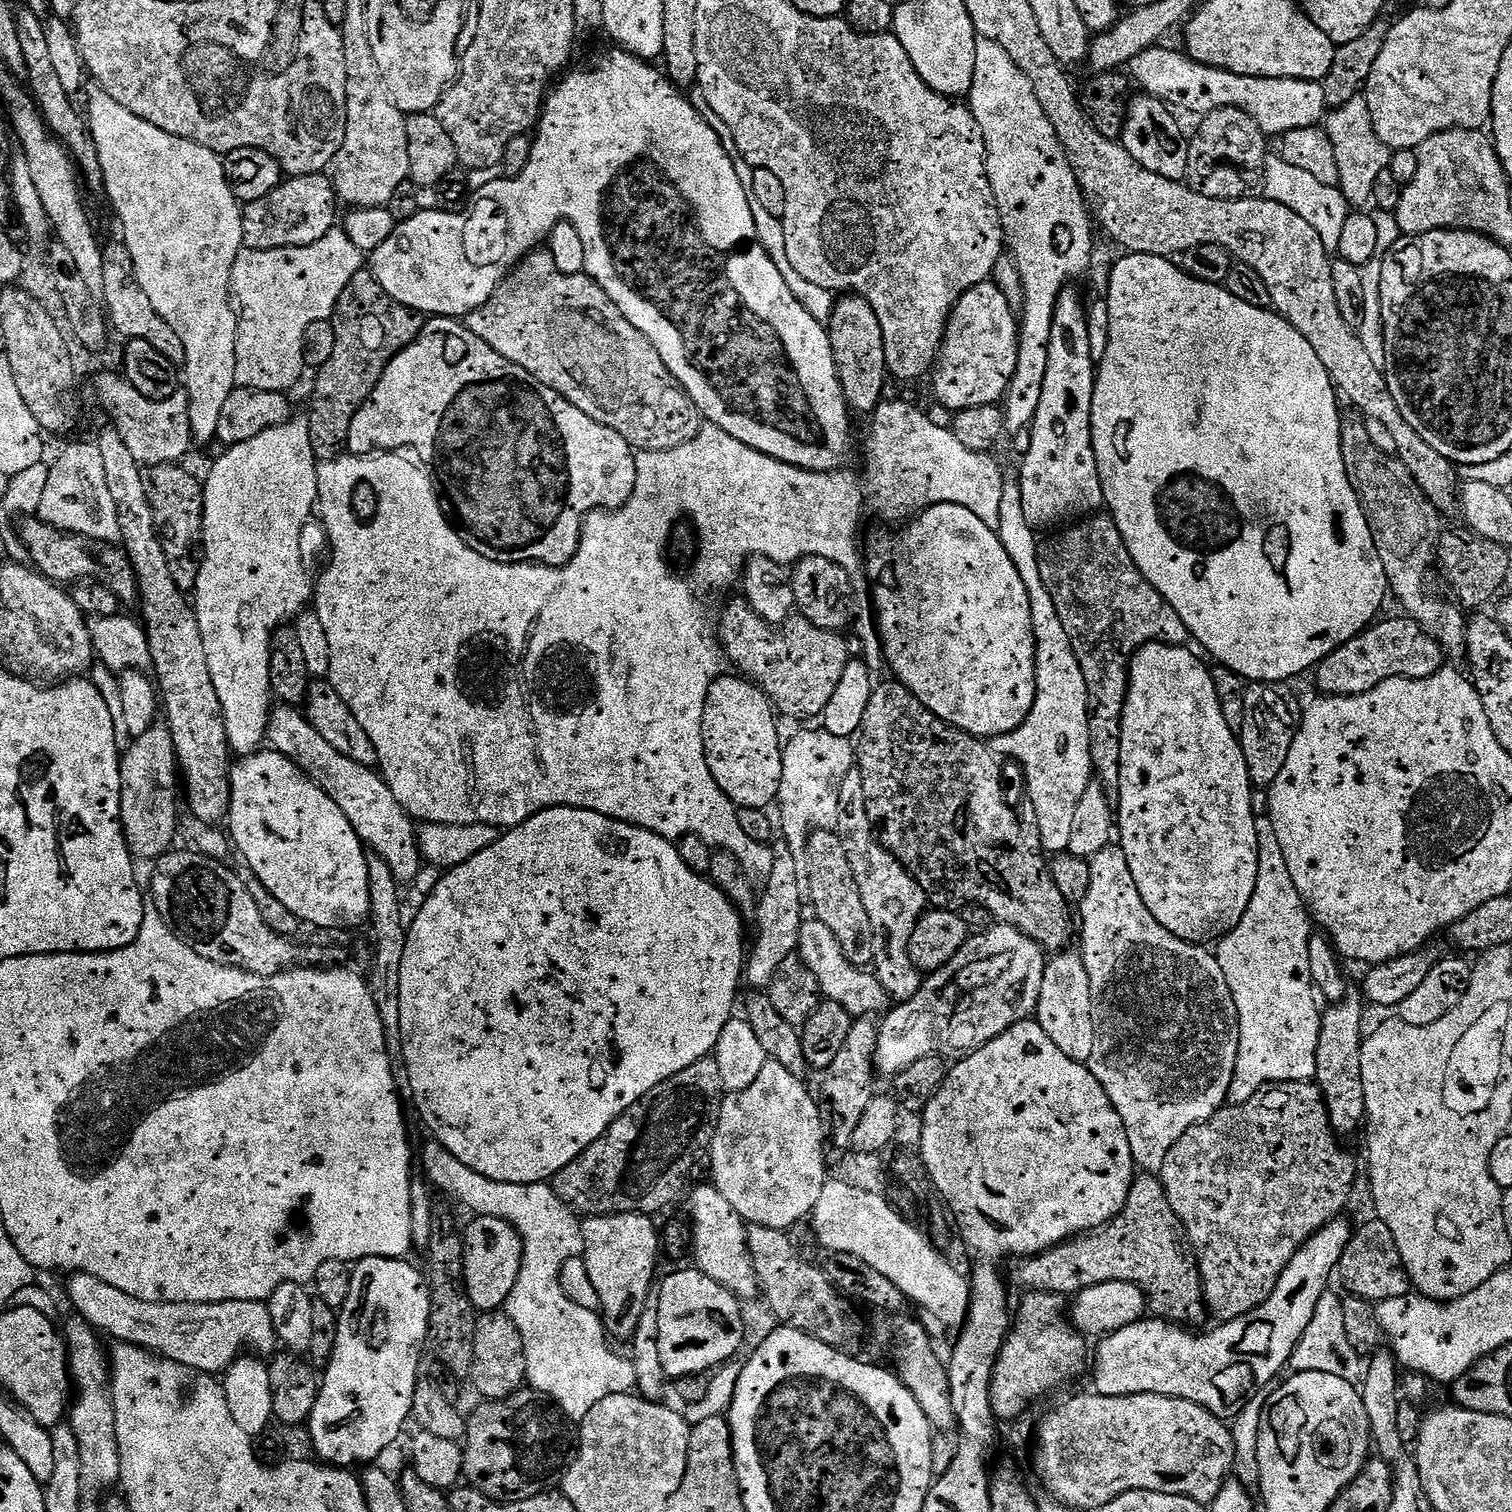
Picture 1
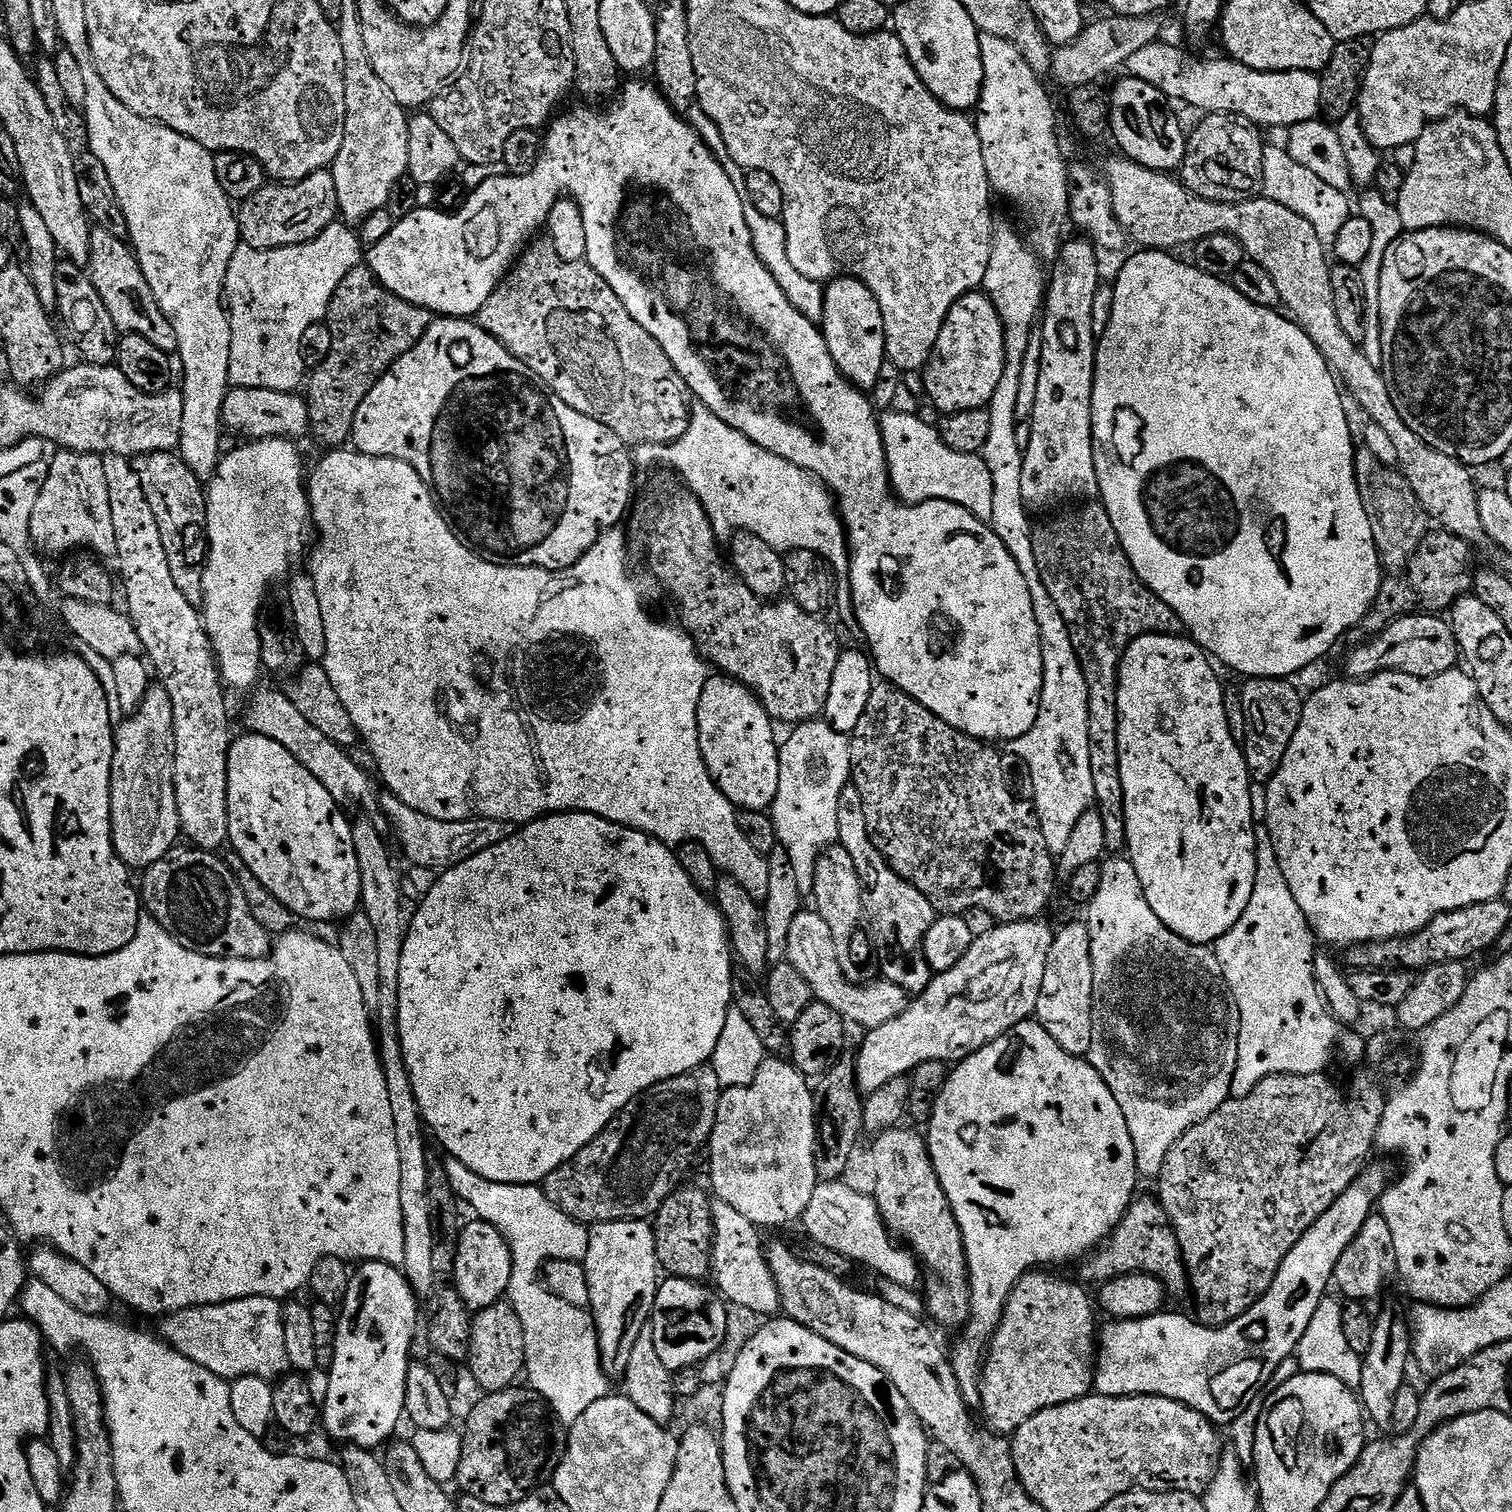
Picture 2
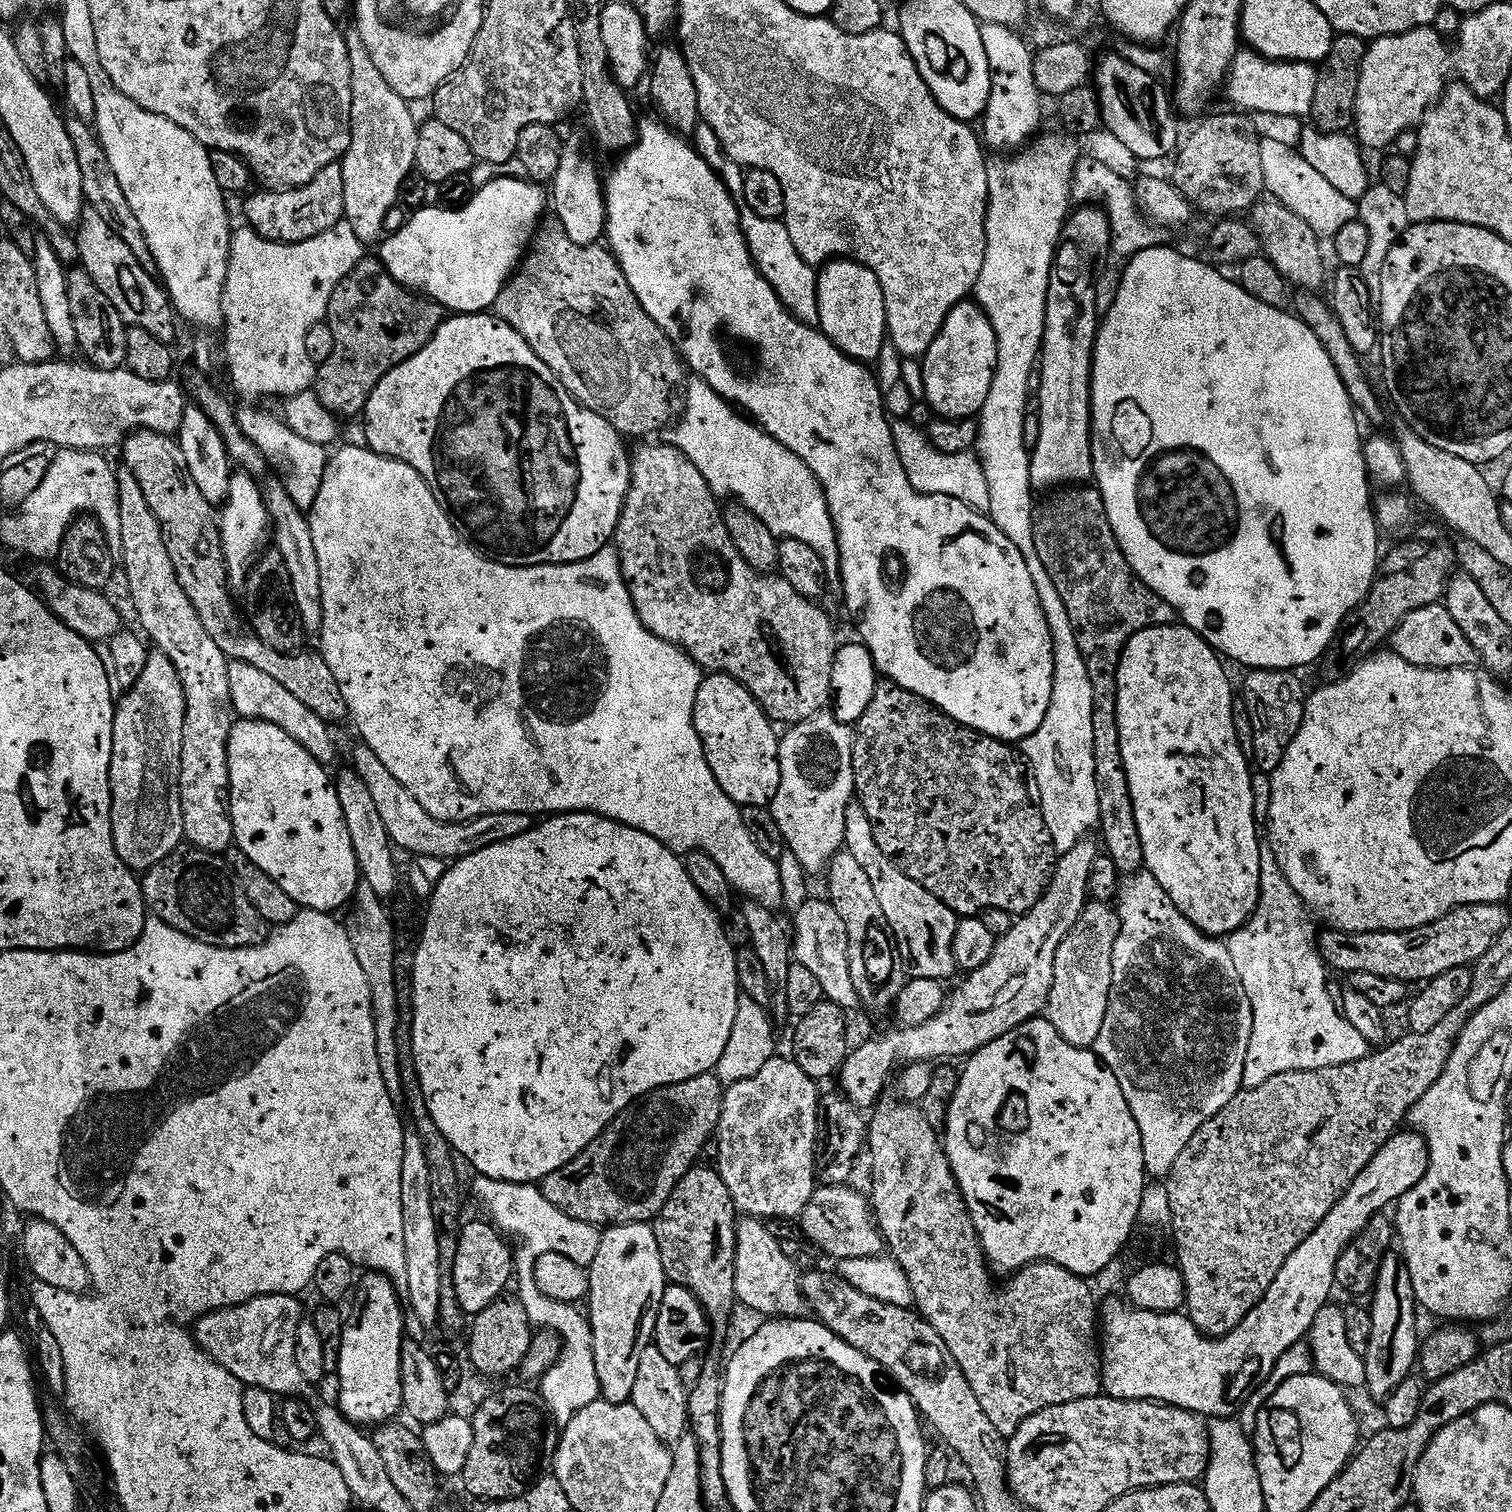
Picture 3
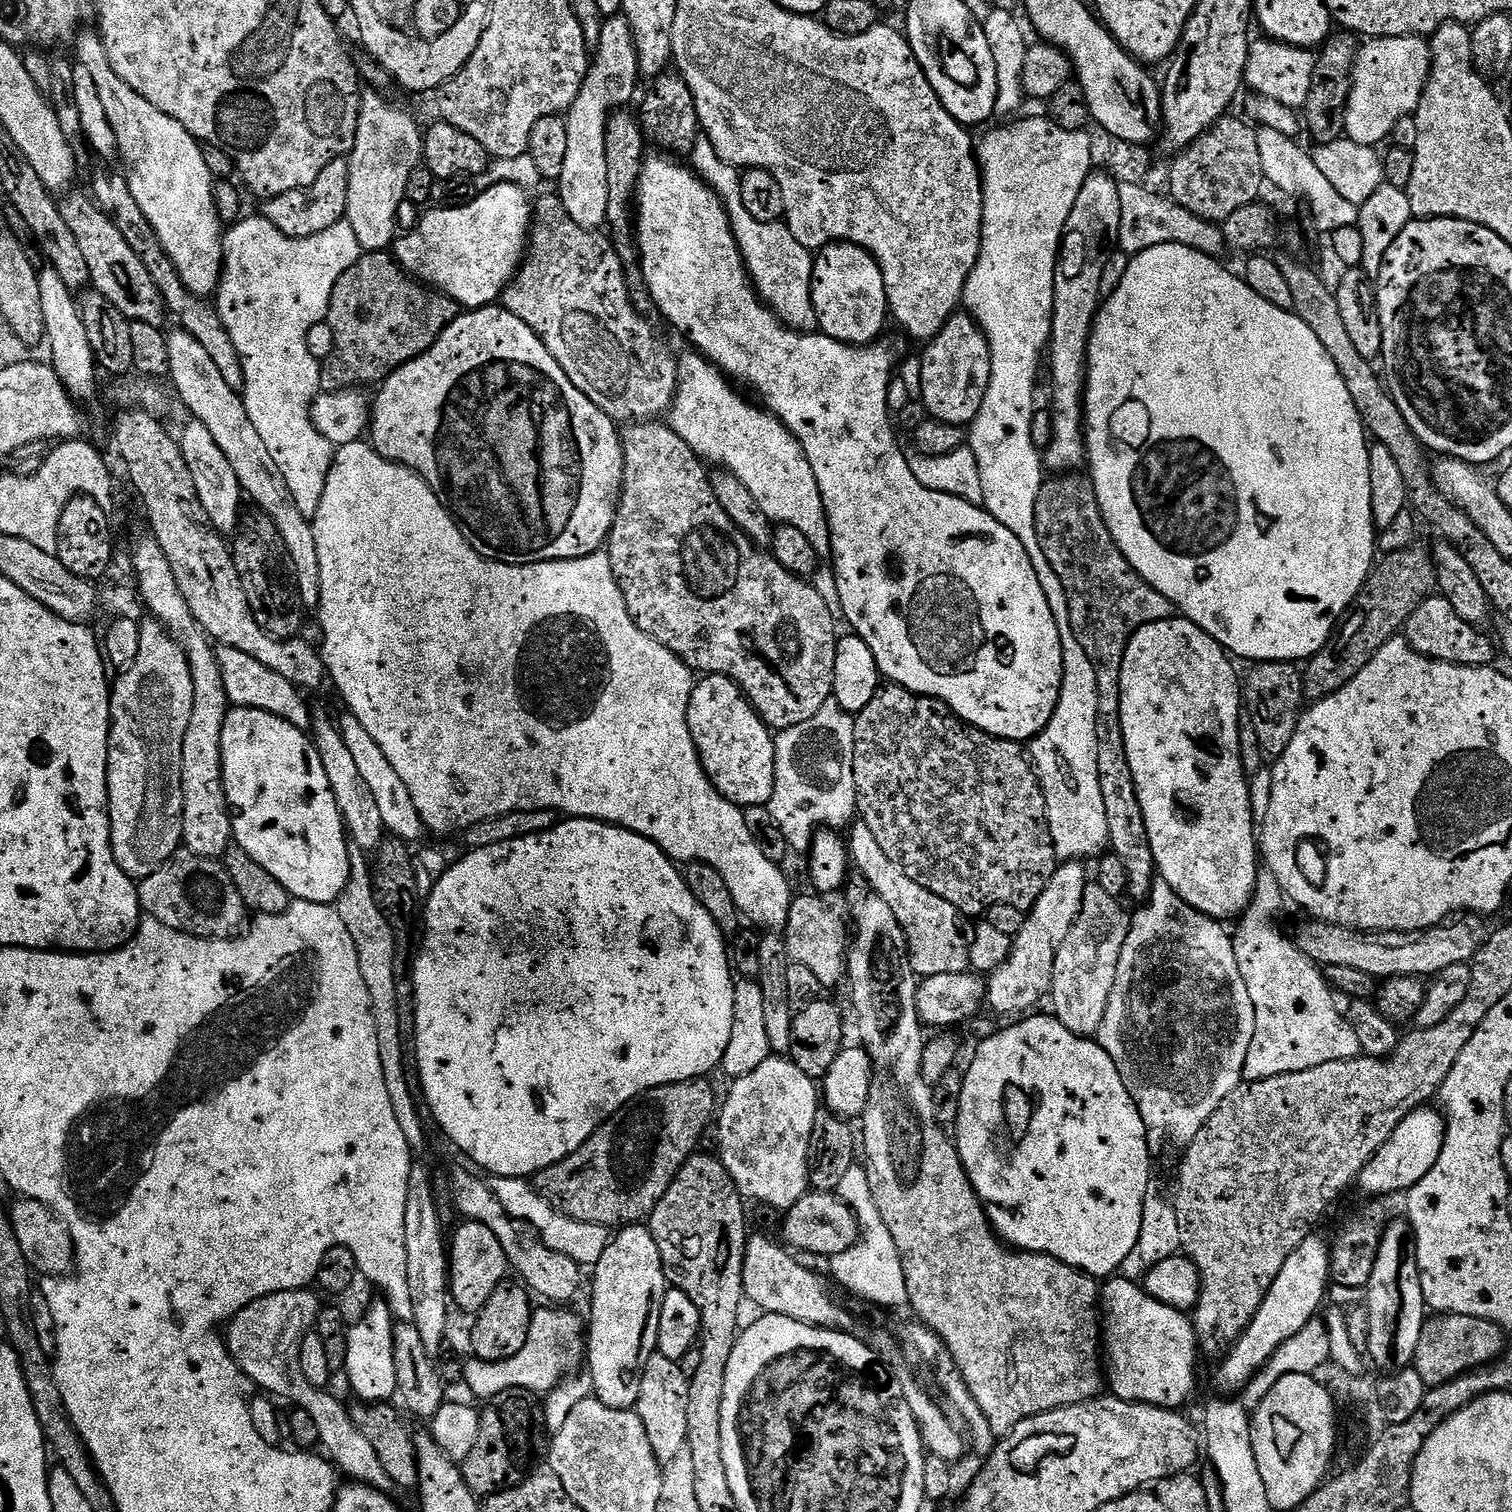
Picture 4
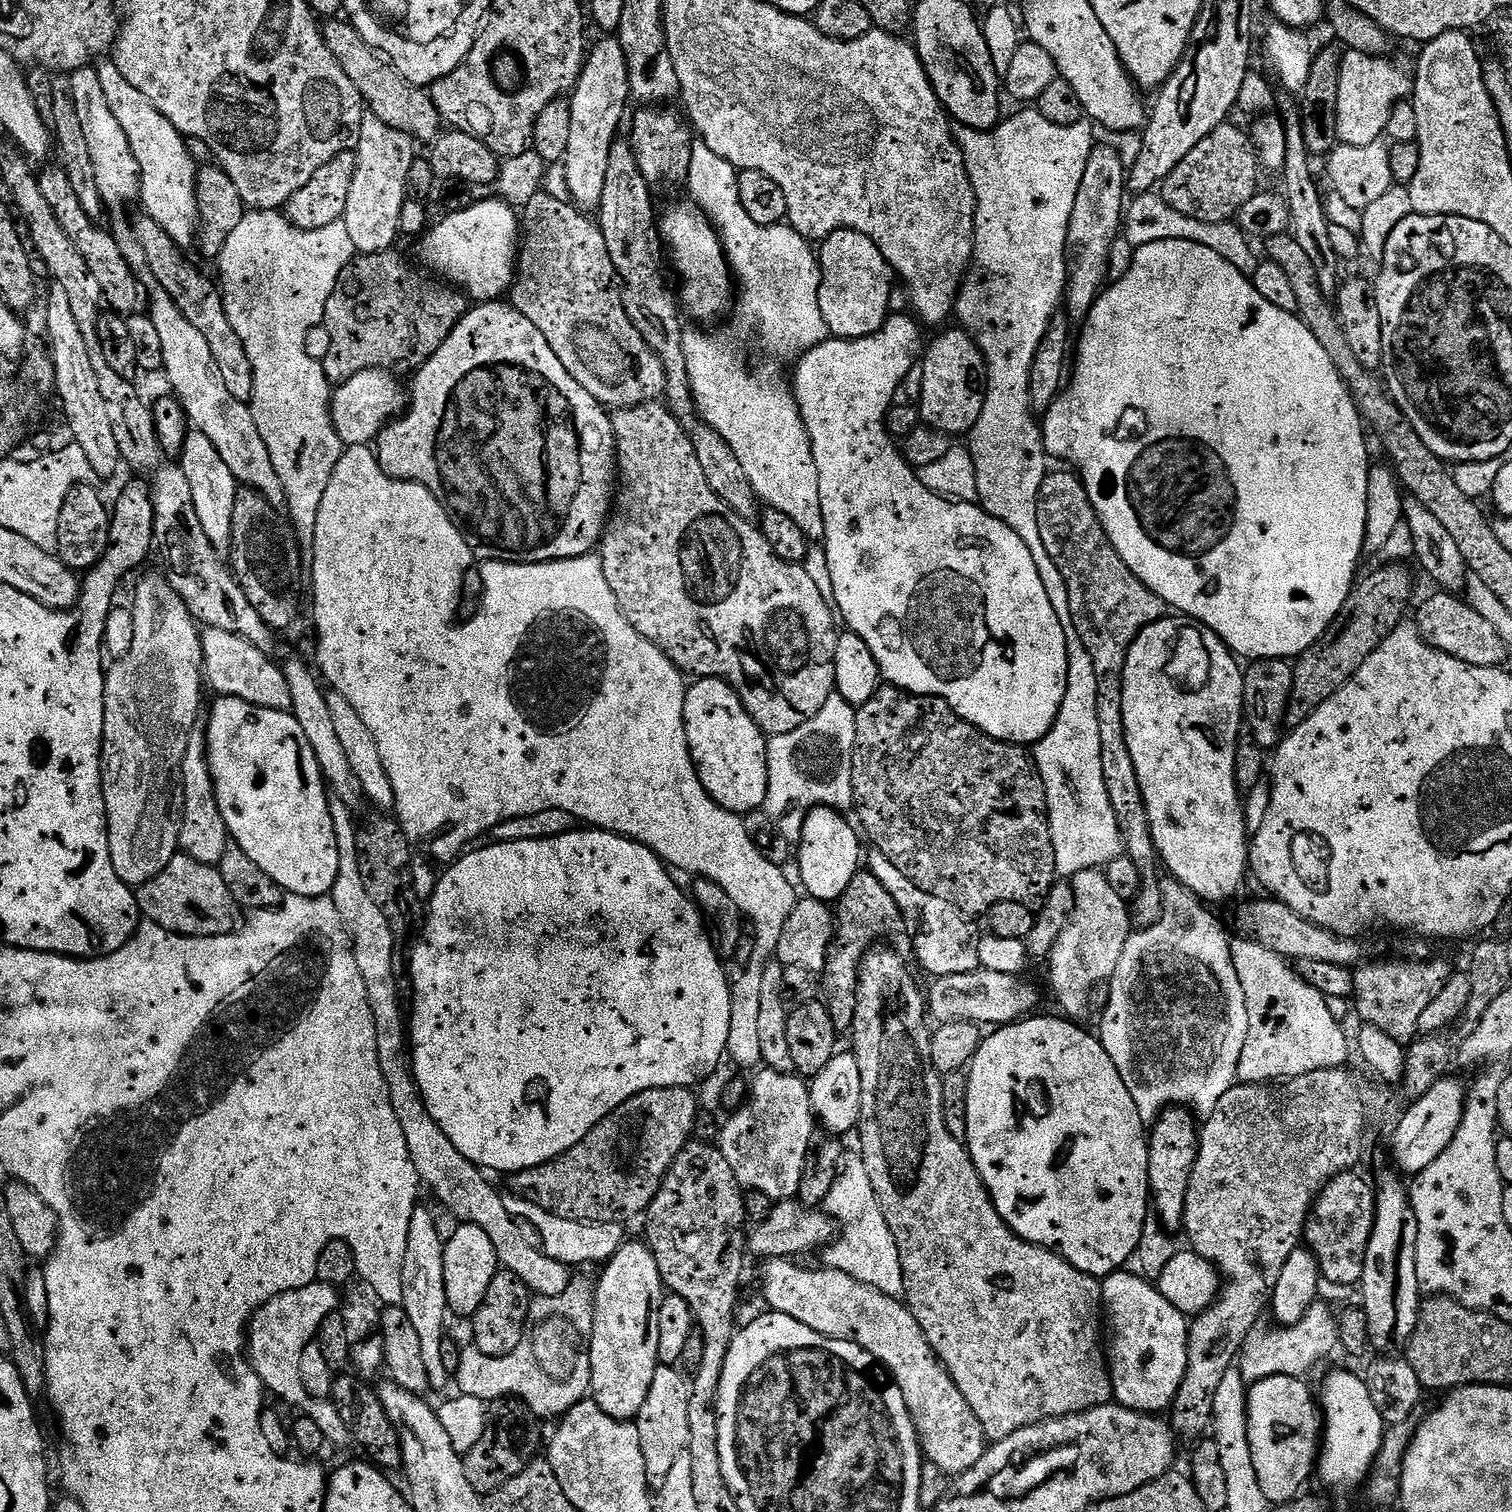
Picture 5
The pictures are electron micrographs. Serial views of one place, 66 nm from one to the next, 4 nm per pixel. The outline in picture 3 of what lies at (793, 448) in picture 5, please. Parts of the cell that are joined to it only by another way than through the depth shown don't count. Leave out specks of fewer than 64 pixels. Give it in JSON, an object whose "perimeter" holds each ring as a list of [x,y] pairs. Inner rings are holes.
{"perimeter":[[[692,378],[687,381],[684,410],[679,420],[671,429],[670,442],[680,448],[694,466],[698,466],[698,474],[706,478],[710,490],[718,498],[732,496],[735,503],[750,510],[778,538],[797,540],[810,550],[814,550],[822,558],[825,573],[836,574],[840,570],[840,547],[836,541],[836,527],[828,509],[822,486],[816,475],[806,466],[798,454],[786,450],[782,442],[778,442],[769,432],[765,432],[759,424],[747,415],[741,414],[727,400],[722,399],[705,380]]]}

